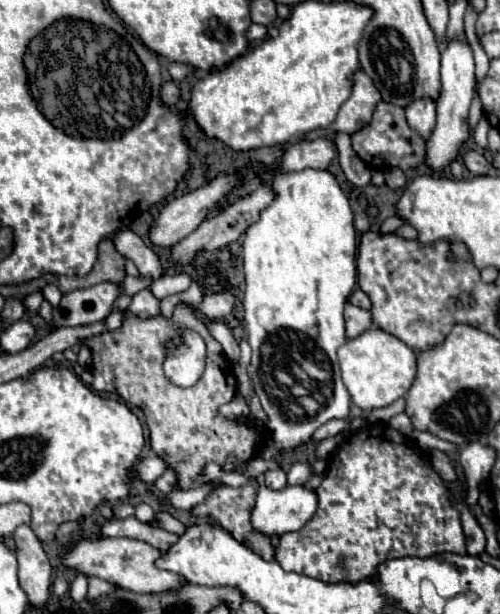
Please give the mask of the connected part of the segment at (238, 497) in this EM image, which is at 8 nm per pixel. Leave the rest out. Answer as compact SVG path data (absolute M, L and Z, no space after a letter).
M256 480L248 482L246 486L242 488L230 488L230 486L216 486L212 490L212 494L208 496L208 500L204 504L198 504L192 508L192 512L196 516L210 516L214 518L222 528L226 528L228 532L234 534L234 540L238 542L246 542L248 548L254 548L254 552L258 552L258 556L262 556L264 560L272 560L274 558L274 550L272 550L272 544L270 544L270 538L264 536L264 534L258 534L252 530L250 526L250 512L254 508L254 502L256 502L256 490L258 490L258 484Z

